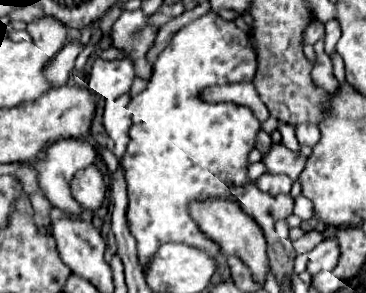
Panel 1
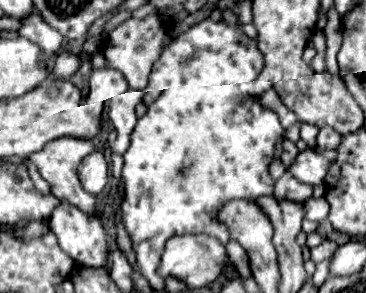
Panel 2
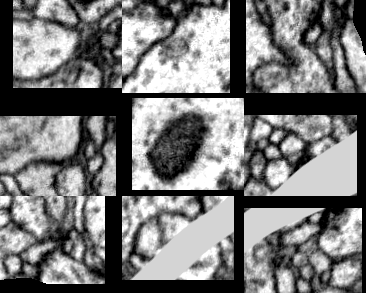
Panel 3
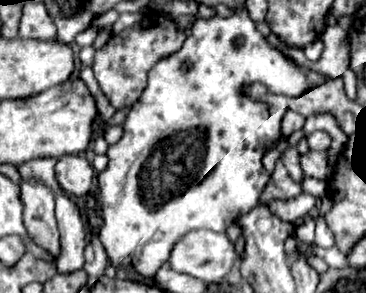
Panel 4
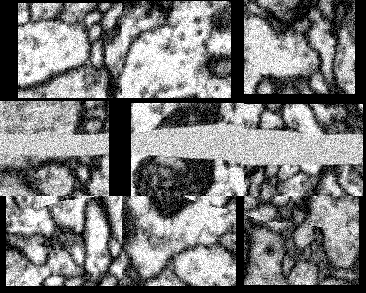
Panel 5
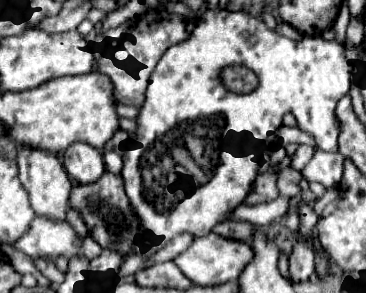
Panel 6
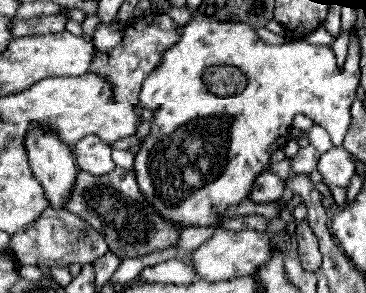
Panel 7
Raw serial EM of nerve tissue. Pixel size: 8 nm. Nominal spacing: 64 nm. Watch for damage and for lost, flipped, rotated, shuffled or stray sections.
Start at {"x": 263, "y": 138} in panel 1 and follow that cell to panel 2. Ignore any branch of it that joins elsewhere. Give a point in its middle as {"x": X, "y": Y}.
{"x": 290, "y": 152}

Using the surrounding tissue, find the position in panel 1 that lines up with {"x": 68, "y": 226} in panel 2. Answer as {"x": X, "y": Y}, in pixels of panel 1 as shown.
{"x": 65, "y": 234}

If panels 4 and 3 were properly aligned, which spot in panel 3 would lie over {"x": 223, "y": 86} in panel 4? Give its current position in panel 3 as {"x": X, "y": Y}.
{"x": 211, "y": 69}

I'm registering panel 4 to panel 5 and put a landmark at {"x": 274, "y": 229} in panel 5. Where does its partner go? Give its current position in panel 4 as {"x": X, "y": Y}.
{"x": 276, "y": 216}

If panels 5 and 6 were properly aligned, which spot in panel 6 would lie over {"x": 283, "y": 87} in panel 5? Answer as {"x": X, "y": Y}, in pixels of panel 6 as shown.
{"x": 308, "y": 107}

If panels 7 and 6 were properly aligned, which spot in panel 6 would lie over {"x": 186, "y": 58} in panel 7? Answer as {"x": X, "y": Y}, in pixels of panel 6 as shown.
{"x": 195, "y": 55}

